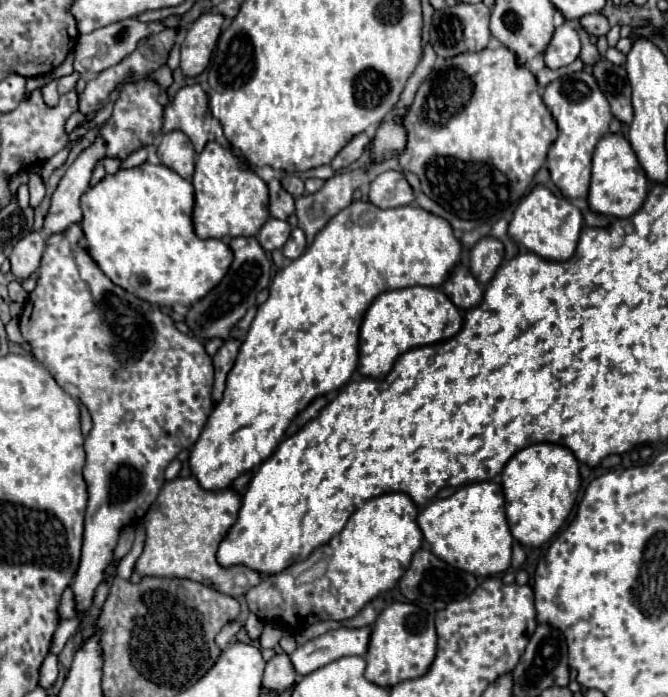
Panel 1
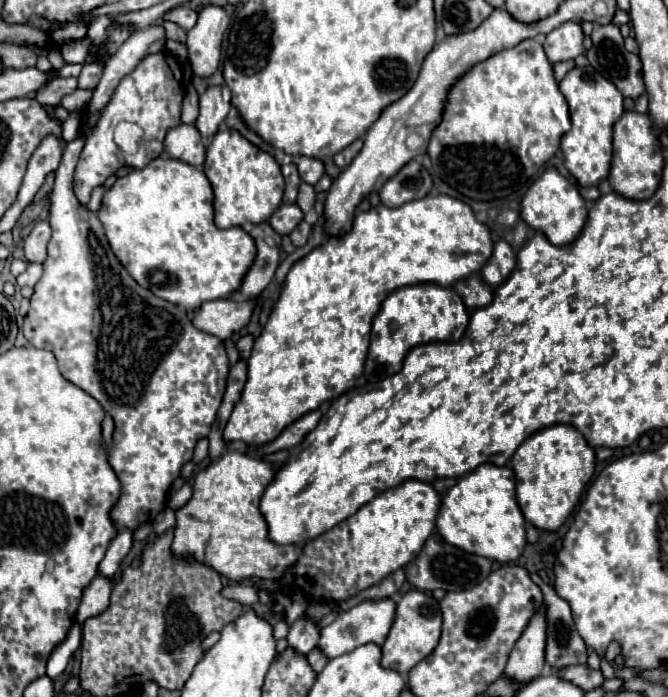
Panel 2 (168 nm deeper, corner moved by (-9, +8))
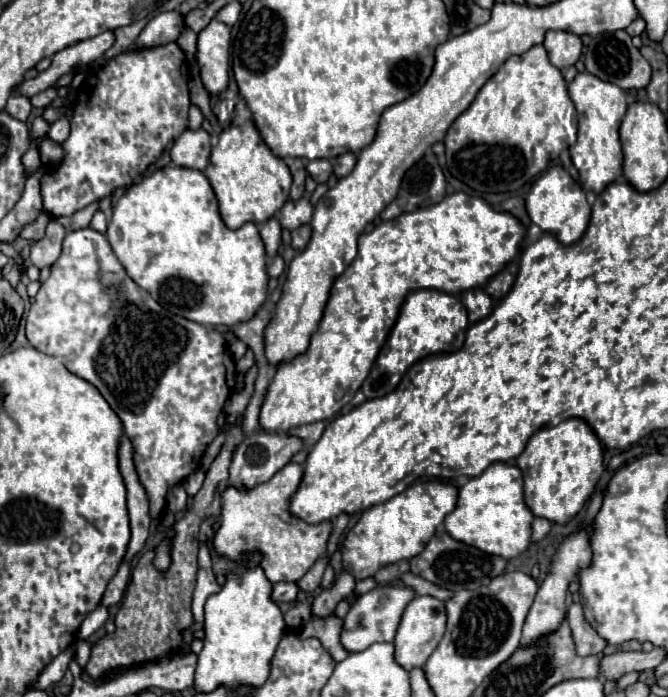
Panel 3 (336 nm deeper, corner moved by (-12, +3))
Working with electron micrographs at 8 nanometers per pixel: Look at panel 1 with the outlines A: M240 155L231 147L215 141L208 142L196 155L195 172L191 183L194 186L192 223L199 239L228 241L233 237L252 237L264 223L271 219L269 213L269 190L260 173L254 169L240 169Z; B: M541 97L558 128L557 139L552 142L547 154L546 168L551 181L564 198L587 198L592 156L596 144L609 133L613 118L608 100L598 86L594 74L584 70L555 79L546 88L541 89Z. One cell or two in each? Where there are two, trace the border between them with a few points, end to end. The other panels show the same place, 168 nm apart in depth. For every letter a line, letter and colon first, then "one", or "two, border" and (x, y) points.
A: one
B: one

